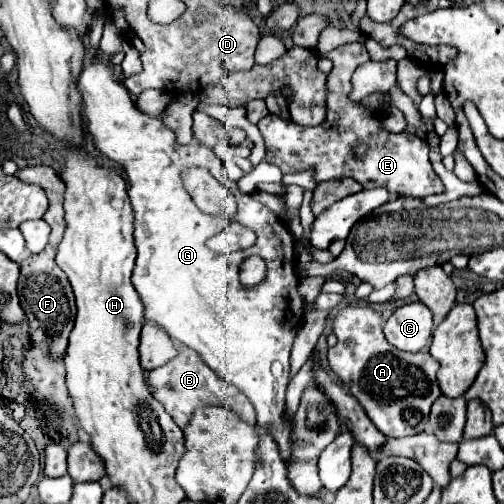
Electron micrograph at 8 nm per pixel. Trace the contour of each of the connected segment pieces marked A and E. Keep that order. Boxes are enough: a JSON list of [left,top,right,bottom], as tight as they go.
[[314,292,440,438],[258,42,444,198]]

